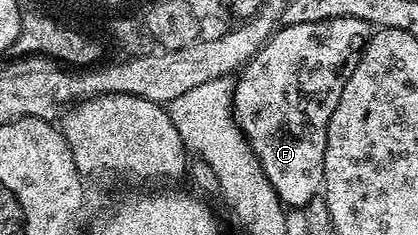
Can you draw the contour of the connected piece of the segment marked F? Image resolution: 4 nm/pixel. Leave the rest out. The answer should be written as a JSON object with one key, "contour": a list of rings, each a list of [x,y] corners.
{"contour":[[[339,17],[307,24],[291,24],[274,30],[269,40],[254,53],[241,68],[233,85],[233,117],[238,127],[249,138],[253,152],[267,173],[267,181],[275,189],[281,202],[289,209],[303,209],[308,202],[322,194],[325,181],[323,157],[327,149],[327,125],[347,77],[355,73],[359,57],[369,41],[371,27],[355,17]]]}

